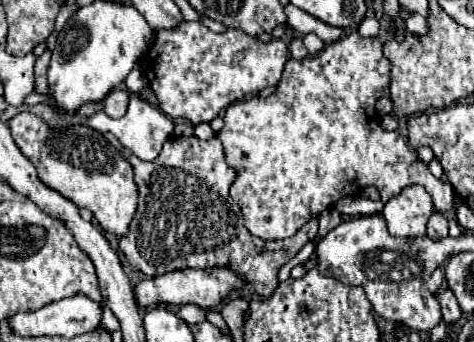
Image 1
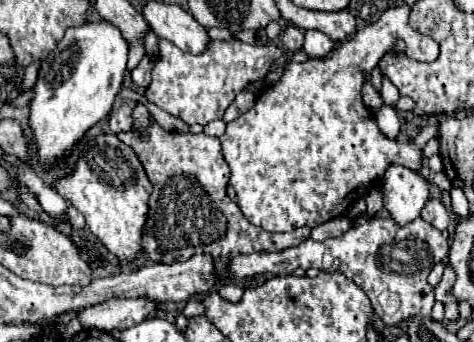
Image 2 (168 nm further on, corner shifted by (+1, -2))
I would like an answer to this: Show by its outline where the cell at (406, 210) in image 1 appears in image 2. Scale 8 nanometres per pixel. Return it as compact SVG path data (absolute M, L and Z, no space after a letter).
M390 166L386 170L382 192L384 208L398 226L406 226L416 220L428 202L426 180L404 166Z

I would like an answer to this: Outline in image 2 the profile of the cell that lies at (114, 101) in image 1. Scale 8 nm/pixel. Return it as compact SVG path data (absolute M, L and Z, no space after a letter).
M124 102L120 108L110 112L110 130L112 132L128 132L132 128L132 108Z

